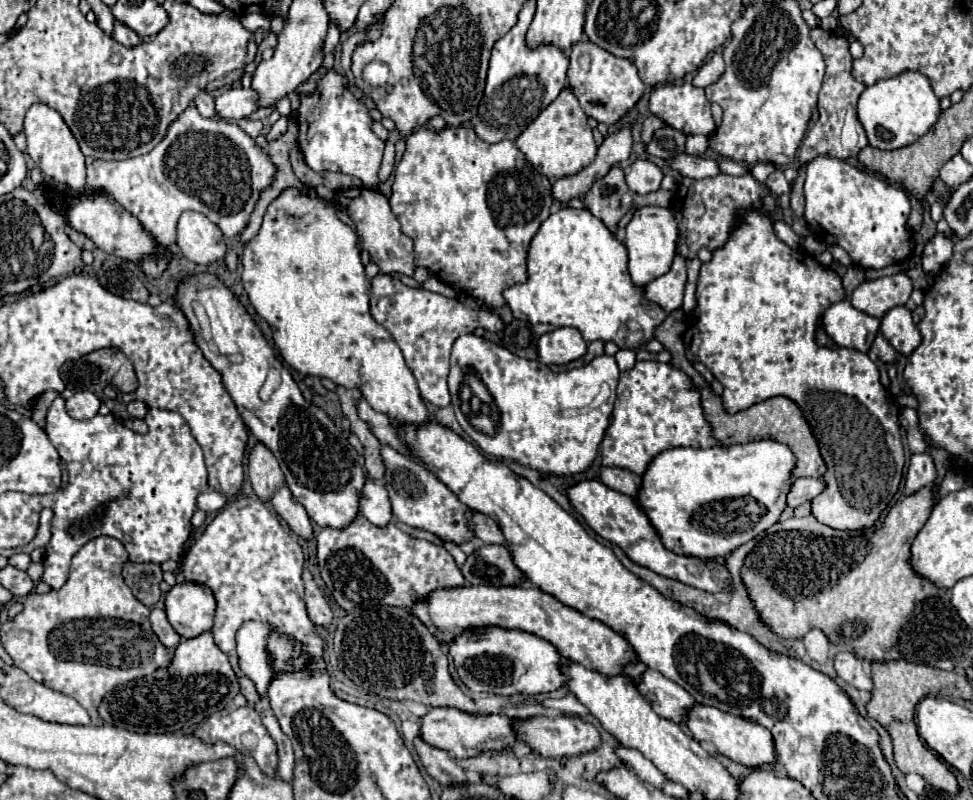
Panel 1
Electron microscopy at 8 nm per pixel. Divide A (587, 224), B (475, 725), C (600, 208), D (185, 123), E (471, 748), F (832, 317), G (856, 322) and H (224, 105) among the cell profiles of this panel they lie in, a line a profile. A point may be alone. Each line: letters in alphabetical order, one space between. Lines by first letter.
A
B E
C
D
F G
H

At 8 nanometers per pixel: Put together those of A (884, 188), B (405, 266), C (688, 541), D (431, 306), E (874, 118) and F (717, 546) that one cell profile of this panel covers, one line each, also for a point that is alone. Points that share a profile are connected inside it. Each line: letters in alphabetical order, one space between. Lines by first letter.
A
B
C F
D
E

